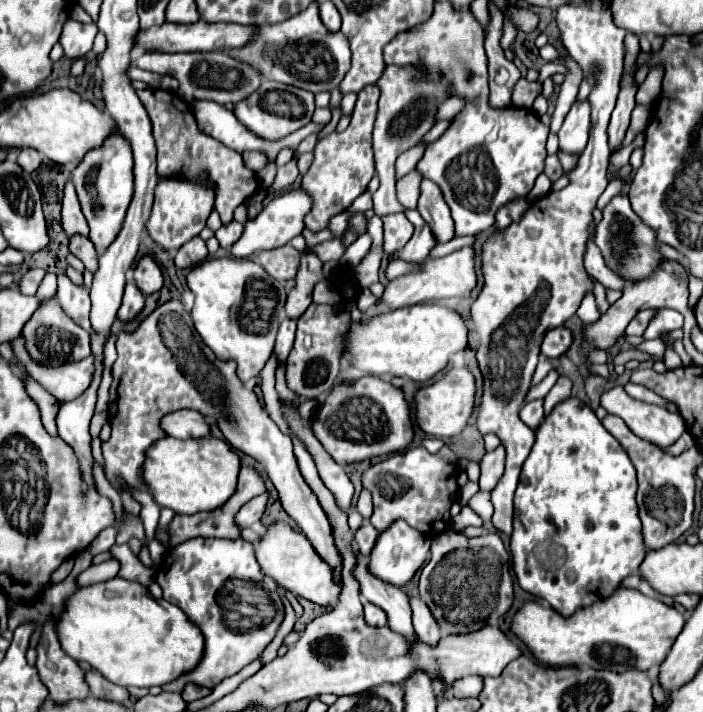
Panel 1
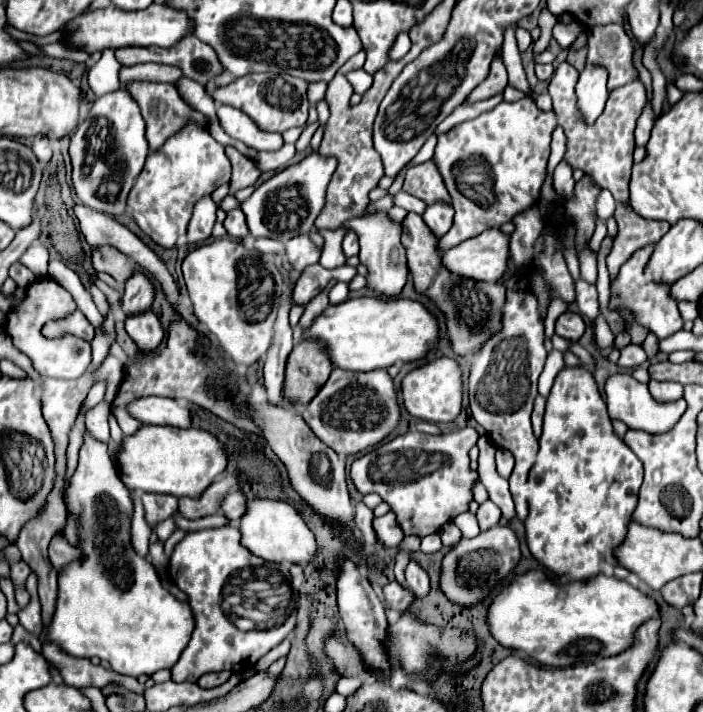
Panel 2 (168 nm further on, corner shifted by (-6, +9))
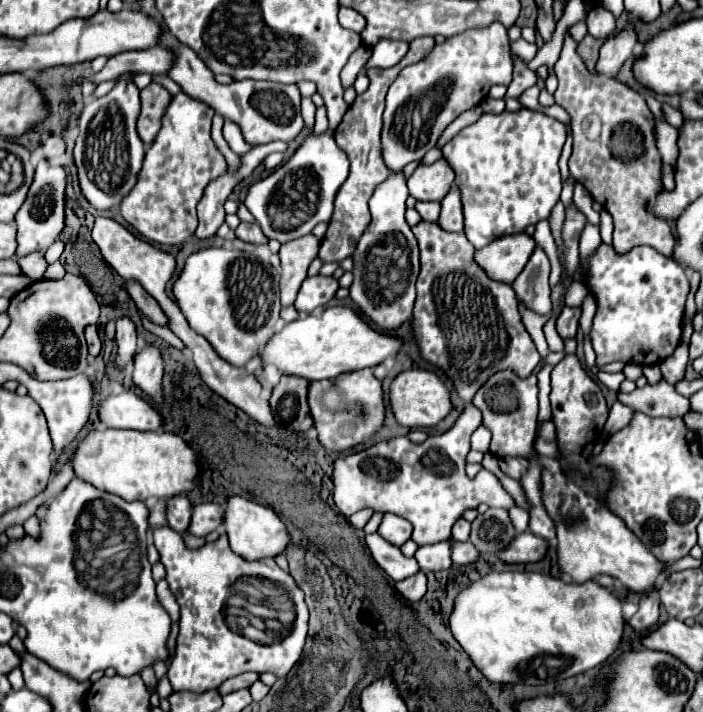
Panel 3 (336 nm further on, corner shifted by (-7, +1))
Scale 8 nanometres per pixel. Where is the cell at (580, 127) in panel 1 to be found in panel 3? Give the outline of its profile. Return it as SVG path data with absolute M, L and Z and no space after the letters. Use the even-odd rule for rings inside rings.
M628 23L622 31L608 37L608 41L600 47L600 59L598 59L596 71L602 77L614 77L618 73L620 65L628 57L632 57L632 49L636 43L638 43L636 29L632 23Z

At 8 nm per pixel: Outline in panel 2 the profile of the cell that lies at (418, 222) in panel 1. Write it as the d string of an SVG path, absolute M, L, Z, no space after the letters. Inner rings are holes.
M435 203L435 205L429 205L421 217L433 235L443 237L453 223L453 207L445 203Z

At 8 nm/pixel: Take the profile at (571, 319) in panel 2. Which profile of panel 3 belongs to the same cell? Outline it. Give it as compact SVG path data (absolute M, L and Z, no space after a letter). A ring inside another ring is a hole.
M564 307L558 321L556 321L556 329L560 333L562 339L566 337L576 337L576 331L578 331L578 321L580 321L580 307Z

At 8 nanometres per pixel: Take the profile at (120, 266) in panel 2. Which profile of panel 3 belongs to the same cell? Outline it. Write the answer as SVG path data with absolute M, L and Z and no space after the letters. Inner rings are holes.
M128 281L128 283L126 283L126 291L128 291L128 293L130 293L130 297L136 301L138 309L142 311L142 315L144 315L146 319L150 319L152 323L162 325L162 327L166 327L166 325L168 325L168 317L166 317L166 313L162 311L162 307L158 305L158 301L142 289L142 285L140 285L140 283Z

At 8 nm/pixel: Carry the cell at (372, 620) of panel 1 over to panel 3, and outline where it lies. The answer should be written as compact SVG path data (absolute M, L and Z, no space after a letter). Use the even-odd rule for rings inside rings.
M418 571L416 575L404 579L404 581L398 581L396 583L396 589L408 599L408 601L420 601L422 595L426 593L426 575L422 571Z

